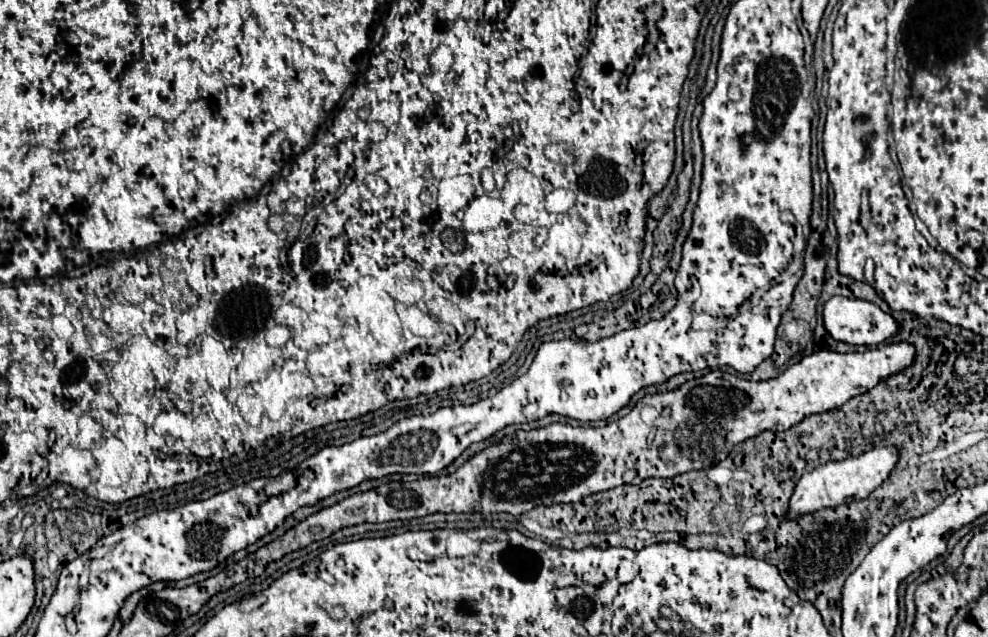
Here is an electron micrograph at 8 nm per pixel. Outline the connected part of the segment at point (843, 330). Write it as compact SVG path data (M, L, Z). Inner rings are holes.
M832 297L826 301L823 309L823 322L826 331L836 339L850 345L878 345L888 337L898 333L898 323L890 319L874 303L856 298ZM874 324L874 325L872 325Z

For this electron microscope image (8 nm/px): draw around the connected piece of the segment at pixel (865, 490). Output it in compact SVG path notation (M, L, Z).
M874 447L872 451L866 451L858 457L818 465L814 471L804 473L796 483L794 495L790 499L790 511L786 517L800 517L800 513L814 513L824 507L836 507L842 503L866 499L876 487L880 487L890 477L898 459L898 447Z

